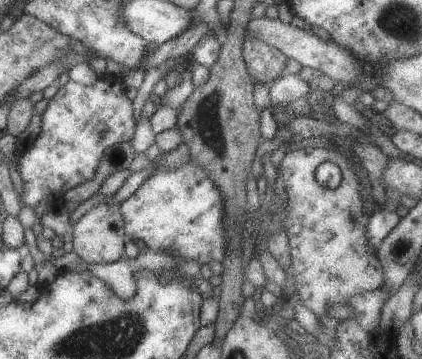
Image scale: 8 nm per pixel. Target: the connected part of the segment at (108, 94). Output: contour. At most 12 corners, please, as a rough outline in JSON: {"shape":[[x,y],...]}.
{"shape":[[122,76],[68,80],[16,161],[36,218],[136,119]]}

